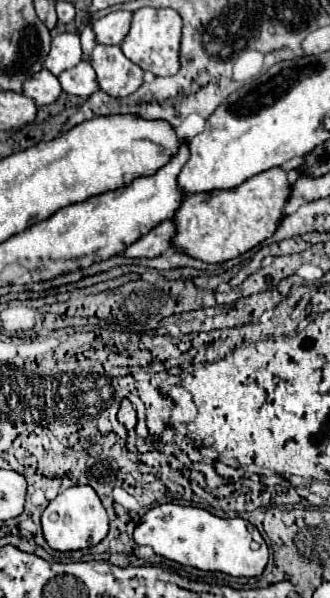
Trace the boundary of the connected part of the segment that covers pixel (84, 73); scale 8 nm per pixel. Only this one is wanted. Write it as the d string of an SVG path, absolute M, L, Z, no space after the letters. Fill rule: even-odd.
M81 61L79 65L63 71L59 75L59 83L61 83L65 93L77 95L77 97L89 97L95 91L99 91L95 69L85 61Z

